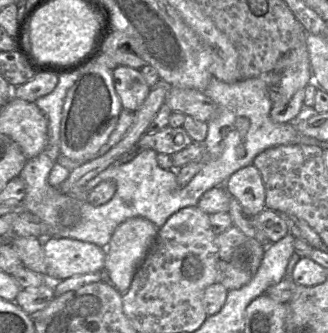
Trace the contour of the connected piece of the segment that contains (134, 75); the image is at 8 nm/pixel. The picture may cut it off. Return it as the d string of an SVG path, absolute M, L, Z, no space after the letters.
M125 65L117 66L112 70L112 79L122 109L135 112L143 104L150 91L140 69Z

